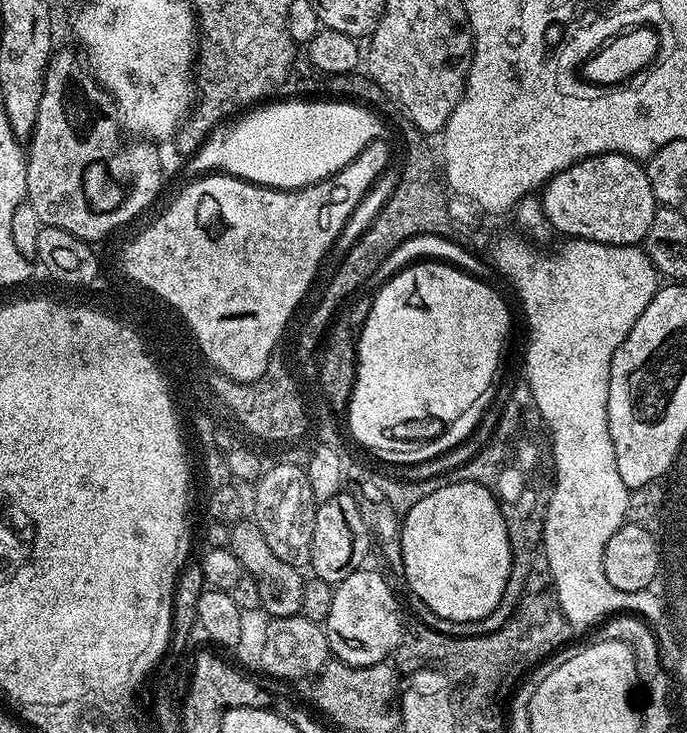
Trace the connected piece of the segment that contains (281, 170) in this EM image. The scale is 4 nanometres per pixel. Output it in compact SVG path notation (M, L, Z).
M316 100L270 102L247 111L235 122L217 125L203 146L187 157L178 175L200 176L202 182L234 179L288 193L336 173L369 142L383 137L382 124L371 109L346 100L312 101Z

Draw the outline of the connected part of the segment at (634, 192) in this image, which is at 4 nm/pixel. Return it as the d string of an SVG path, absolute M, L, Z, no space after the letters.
M603 152L601 156L587 156L585 160L579 160L576 164L571 164L566 170L562 170L557 176L552 176L542 188L542 193L539 197L539 202L544 208L544 213L549 224L557 233L561 232L561 237L564 238L579 238L582 240L593 240L599 244L626 244L629 246L639 245L646 238L646 234L650 230L650 222L654 222L654 214L658 207L656 203L656 195L650 186L650 178L646 171L645 165L639 159L623 156L617 152Z

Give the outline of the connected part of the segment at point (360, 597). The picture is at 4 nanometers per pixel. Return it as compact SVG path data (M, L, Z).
M361 570L350 574L350 578L346 578L342 583L335 585L335 589L334 602L330 602L330 614L325 618L322 625L324 633L328 635L329 653L339 663L352 664L356 668L385 663L400 644L402 631L400 606L402 610L402 604L401 601L400 604L396 601L397 593L383 580L381 573L376 570L374 572Z

